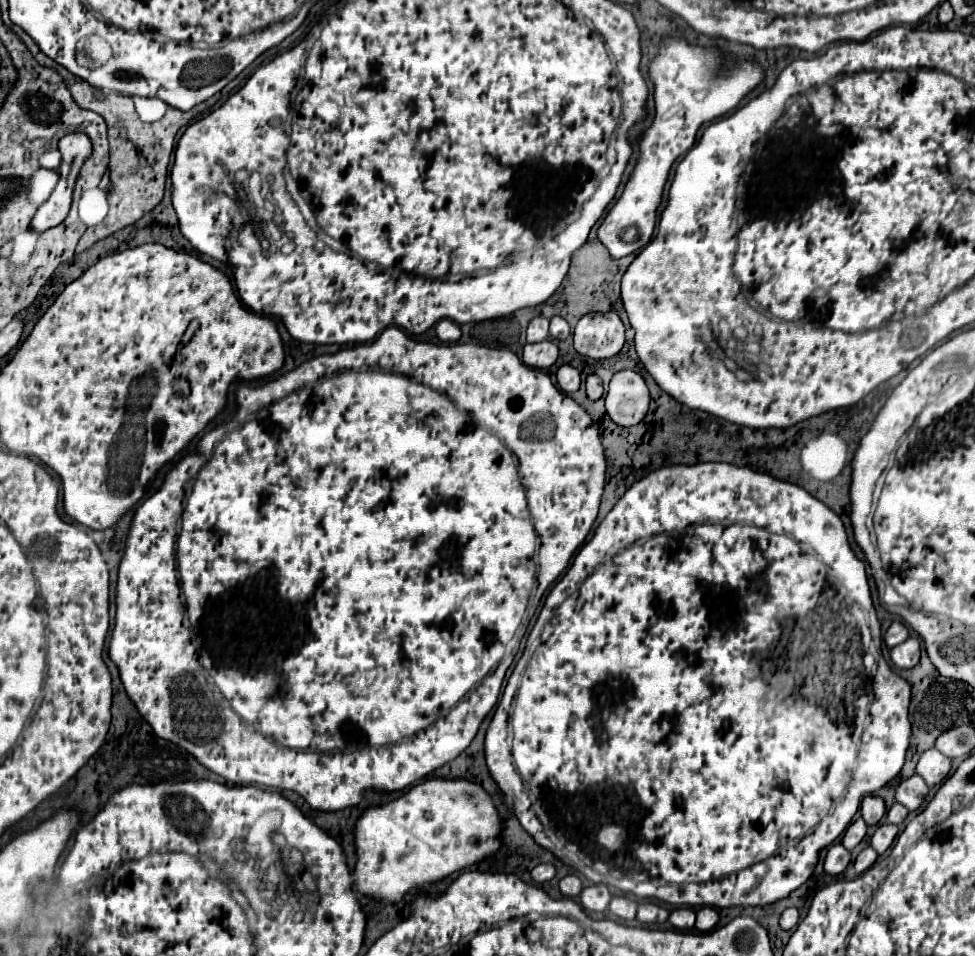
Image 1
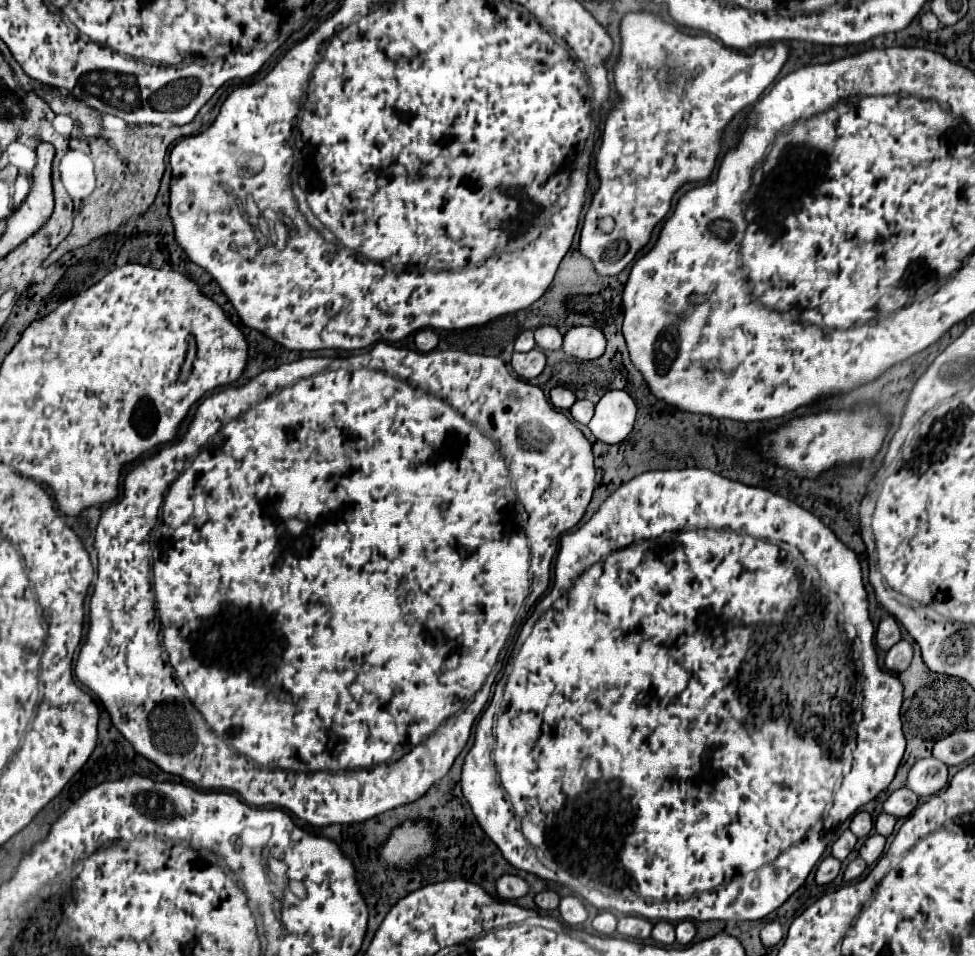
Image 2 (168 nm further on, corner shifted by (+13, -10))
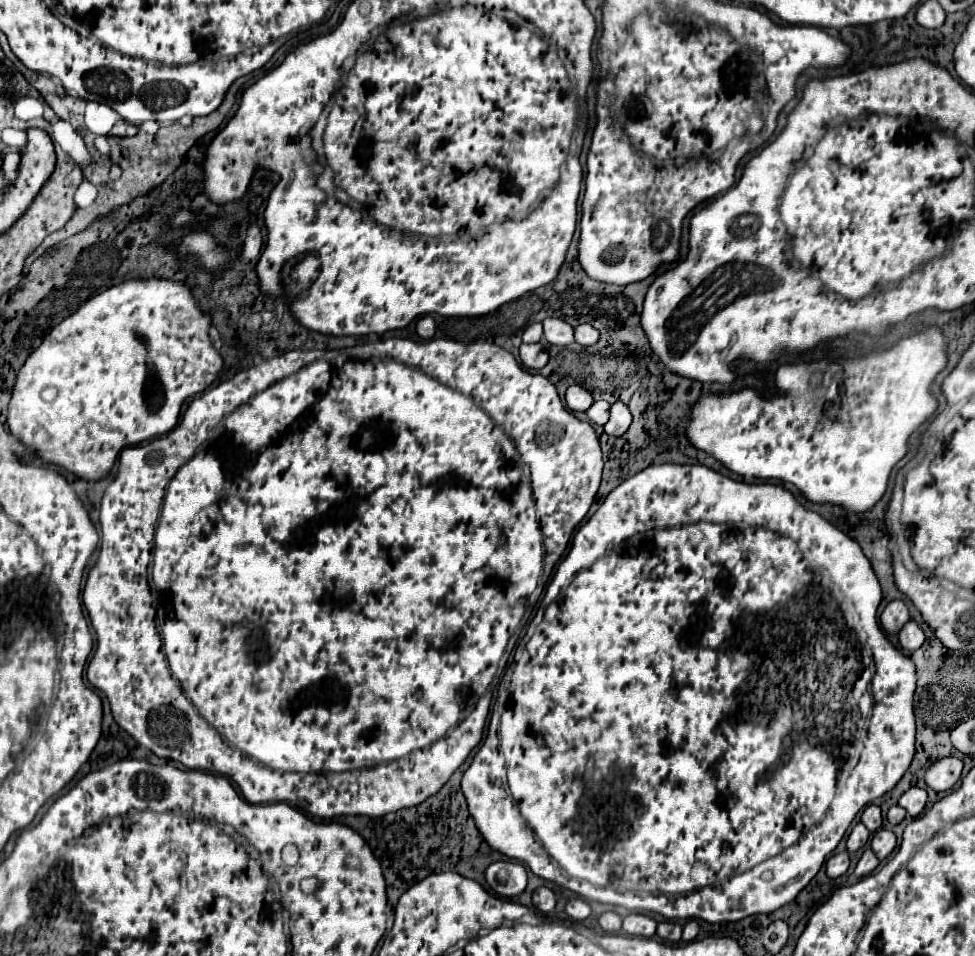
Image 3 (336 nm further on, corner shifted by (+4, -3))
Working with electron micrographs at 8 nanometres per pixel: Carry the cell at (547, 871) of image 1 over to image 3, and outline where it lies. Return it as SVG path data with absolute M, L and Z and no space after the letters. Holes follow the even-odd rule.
M496 861L486 869L488 887L500 897L516 897L526 889L526 867L510 861Z

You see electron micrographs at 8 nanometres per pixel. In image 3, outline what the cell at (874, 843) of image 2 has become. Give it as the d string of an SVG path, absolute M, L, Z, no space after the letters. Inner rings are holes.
M878 829L872 837L870 847L878 859L886 859L896 847L896 835L890 829Z

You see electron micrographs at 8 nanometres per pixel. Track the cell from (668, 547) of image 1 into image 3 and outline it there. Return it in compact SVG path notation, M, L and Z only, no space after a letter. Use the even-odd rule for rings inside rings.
M668 463L668 465L646 467L644 471L636 473L634 477L626 479L616 489L612 489L610 495L600 505L600 509L576 531L570 553L558 565L556 575L554 575L554 579L552 579L552 583L548 587L546 595L548 597L552 595L552 597L550 597L550 603L548 603L548 607L544 611L542 623L536 627L532 639L528 641L522 659L518 661L518 665L514 665L514 671L512 671L512 677L510 677L510 683L508 683L508 689L506 689L506 695L508 695L506 703L502 707L494 705L494 717L490 721L488 737L482 743L482 747L478 749L472 765L462 775L462 793L466 797L468 813L474 819L476 829L480 831L480 835L484 837L484 841L492 849L504 853L506 857L522 861L526 867L530 867L530 871L534 875L538 875L538 877L542 877L546 881L552 881L552 883L556 883L560 887L566 887L566 889L582 895L588 901L620 905L620 907L626 907L630 911L652 911L652 913L662 915L664 919L704 919L706 923L740 921L740 919L744 919L748 915L772 913L772 911L780 909L782 905L796 899L796 895L820 871L824 859L838 847L840 839L844 837L844 833L852 825L858 811L862 807L866 807L868 803L872 803L874 799L888 793L890 789L894 789L894 785L902 779L902 775L910 767L910 761L914 757L914 733L916 733L916 717L914 717L916 667L914 667L914 661L908 655L898 651L888 641L888 637L884 635L884 631L878 625L878 605L880 605L880 599L882 599L882 591L880 591L880 583L878 583L878 579L876 579L876 575L874 575L874 571L870 567L870 561L866 559L866 555L862 553L862 549L860 549L860 545L856 541L846 537L840 529L836 529L832 523L822 519L818 513L806 511L794 499L794 495L790 491L786 491L786 489L782 489L778 485L768 485L768 483L764 483L764 485L746 485L746 483L740 483L740 481L732 481L730 477L726 477L726 475L722 475L722 473L714 471L714 469L710 469L710 467L704 467L704 465L670 465ZM708 521L728 521L728 523L714 525L714 523L708 523ZM752 525L760 525L764 529L752 527ZM768 529L776 529L776 533L768 531ZM728 533L734 535L732 545L728 545L728 549L716 551L714 541L720 541L720 537L728 535ZM780 533L784 533L784 535L780 535ZM838 551L840 551L840 559L834 557ZM720 563L726 563L726 565L720 565ZM724 569L728 569L728 573L730 573L730 585L724 591L718 591L718 579L720 579ZM714 593L720 593L718 595L720 599L712 599L712 597L716 597ZM856 615L859 615L859 617L856 617ZM860 625L862 625L862 629L860 629ZM868 645L870 645L872 653L870 653ZM872 661L874 661L874 667L876 667L874 675L872 675ZM856 739L858 739L858 747L856 747ZM856 757L858 757L858 761L856 761ZM506 779L508 779L508 785L506 785Z

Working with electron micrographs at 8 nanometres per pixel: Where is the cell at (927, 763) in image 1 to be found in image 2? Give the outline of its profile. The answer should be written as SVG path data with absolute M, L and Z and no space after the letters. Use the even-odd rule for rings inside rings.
M923 758L913 764L907 776L907 788L917 796L933 796L947 784L947 766L935 758Z

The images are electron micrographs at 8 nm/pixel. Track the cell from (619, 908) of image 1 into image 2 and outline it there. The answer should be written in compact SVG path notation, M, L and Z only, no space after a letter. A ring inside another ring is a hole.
M599 912L593 918L593 928L599 934L611 936L611 934L615 934L615 928L617 928L617 916L613 912Z

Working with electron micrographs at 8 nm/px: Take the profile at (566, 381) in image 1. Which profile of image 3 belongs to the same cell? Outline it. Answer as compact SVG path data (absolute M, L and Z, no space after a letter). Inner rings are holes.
M572 385L568 387L566 391L566 403L568 403L568 409L570 411L578 411L578 413L584 413L590 409L590 405L594 403L592 399L592 393L582 387L582 385Z

